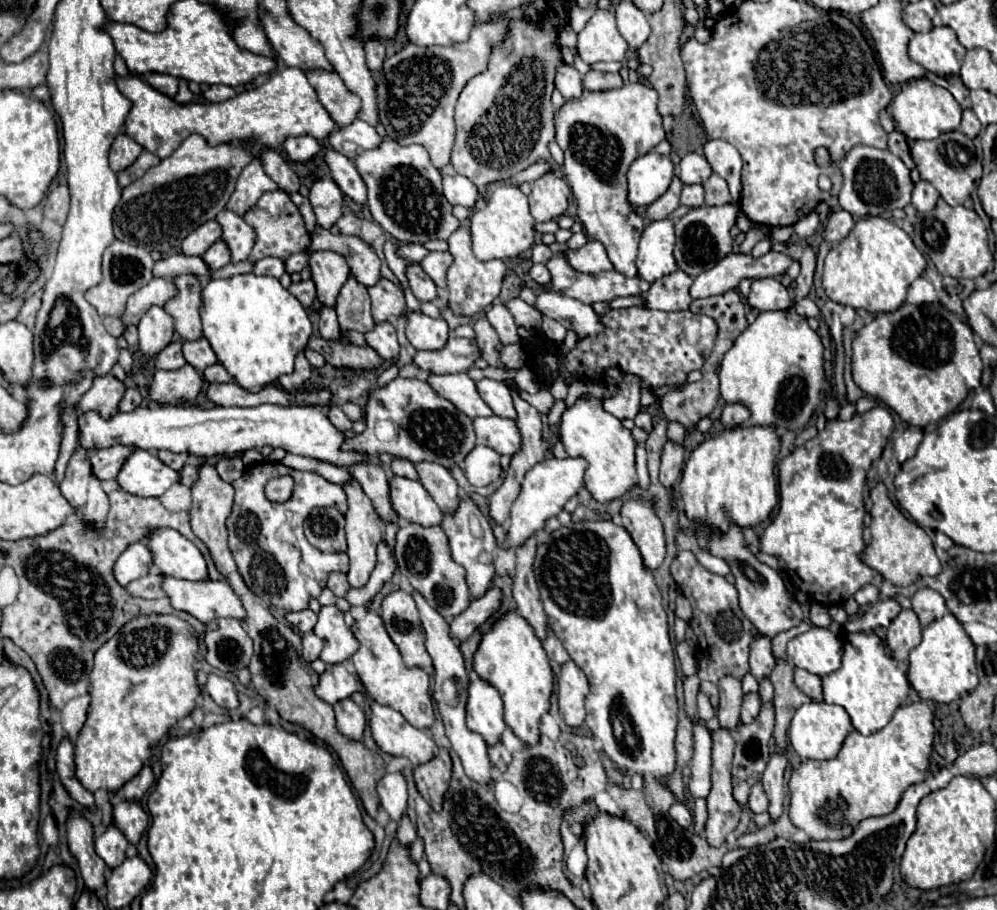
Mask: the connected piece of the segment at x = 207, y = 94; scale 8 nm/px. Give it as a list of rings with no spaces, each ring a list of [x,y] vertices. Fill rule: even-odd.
[[[221,84],[209,86],[209,90],[203,92],[203,98],[209,102],[223,102],[223,100],[229,100],[233,96],[235,96],[235,90],[231,86],[221,86]]]

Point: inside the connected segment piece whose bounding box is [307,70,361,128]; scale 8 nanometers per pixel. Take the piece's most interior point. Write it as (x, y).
(342, 106)

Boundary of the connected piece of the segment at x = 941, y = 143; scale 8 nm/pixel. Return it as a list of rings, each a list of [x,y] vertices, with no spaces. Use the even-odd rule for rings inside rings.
[[[957,130],[945,132],[935,140],[917,140],[911,146],[911,156],[921,178],[931,182],[947,204],[963,204],[981,178],[981,162],[975,156],[973,140]]]

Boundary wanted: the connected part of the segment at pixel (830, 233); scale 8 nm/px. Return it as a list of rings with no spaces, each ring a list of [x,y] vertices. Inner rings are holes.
[[[837,210],[829,216],[829,222],[825,226],[825,240],[829,240],[831,244],[837,244],[851,232],[853,226],[855,226],[853,216],[845,210]]]

